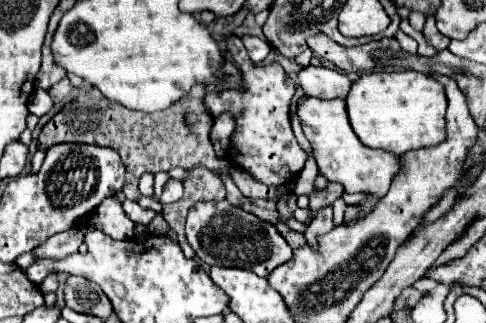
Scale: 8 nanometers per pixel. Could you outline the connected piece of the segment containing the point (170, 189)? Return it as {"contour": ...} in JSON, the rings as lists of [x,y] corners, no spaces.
{"contour":[[[168,179],[166,185],[164,185],[164,193],[160,197],[160,203],[174,203],[182,197],[184,193],[184,187],[182,187],[182,181],[178,179]]]}

